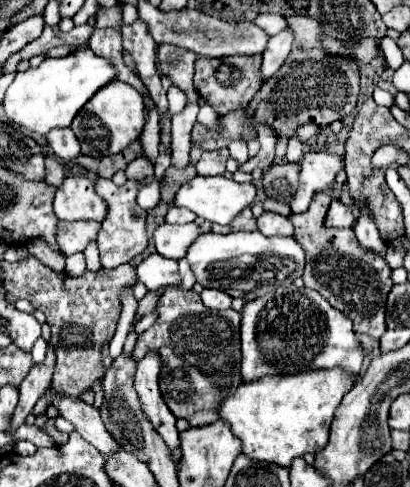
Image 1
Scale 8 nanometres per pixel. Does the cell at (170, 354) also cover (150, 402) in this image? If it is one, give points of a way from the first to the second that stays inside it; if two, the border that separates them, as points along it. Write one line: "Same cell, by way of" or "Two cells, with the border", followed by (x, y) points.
Two cells, with the border (137, 363), (149, 352), (157, 353), (161, 357), (162, 366), (158, 375), (159, 388), (165, 404), (178, 419)

